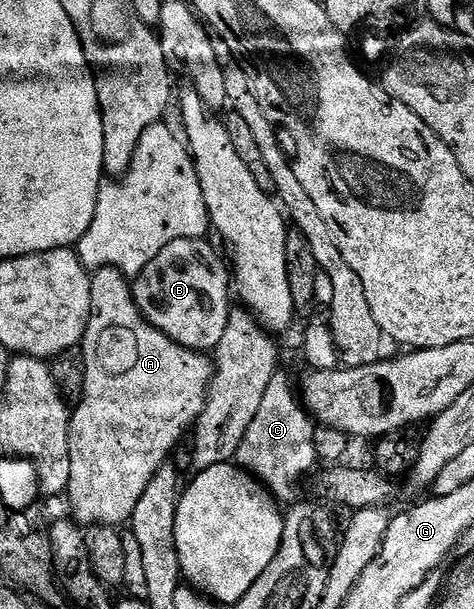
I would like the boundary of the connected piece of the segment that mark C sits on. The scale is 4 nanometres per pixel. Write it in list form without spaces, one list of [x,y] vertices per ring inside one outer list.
[[[277,373],[273,381],[269,381],[261,409],[257,409],[257,417],[253,417],[253,425],[249,425],[249,433],[245,433],[245,441],[241,441],[235,459],[238,466],[251,472],[280,504],[291,505],[300,498],[299,482],[316,470],[319,455],[314,443],[317,424],[303,406],[296,384],[294,387],[290,377],[283,374]]]

